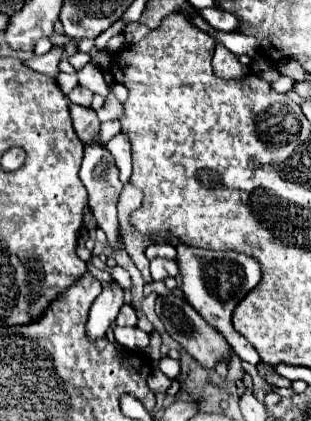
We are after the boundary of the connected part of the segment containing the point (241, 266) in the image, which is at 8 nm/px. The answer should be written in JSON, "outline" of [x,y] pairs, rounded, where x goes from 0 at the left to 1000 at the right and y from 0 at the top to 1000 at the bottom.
{"outline":[[[569,582],[569,629],[588,663],[582,686],[595,696],[595,710],[672,772],[685,772],[723,800],[723,810],[781,857],[826,867],[839,853],[826,834],[807,824],[807,815],[794,815],[794,805],[781,805],[781,796],[768,796],[749,781],[743,743],[762,729],[762,720],[839,667],[833,625],[756,596],[678,596],[678,591],[640,591],[608,582]]]}

